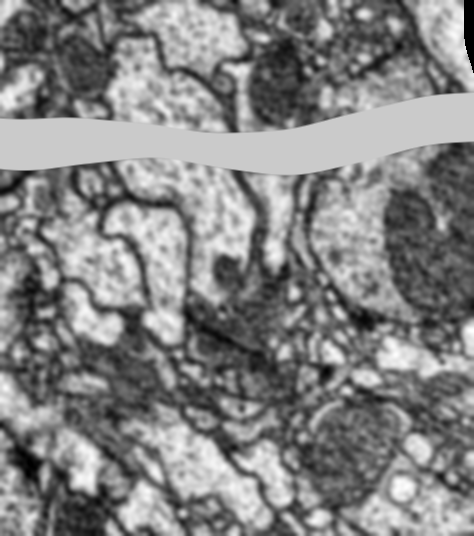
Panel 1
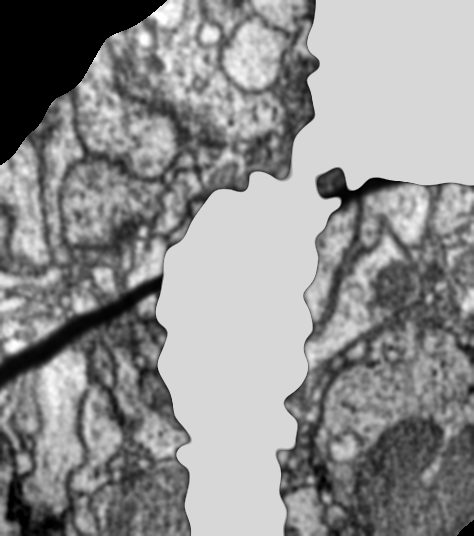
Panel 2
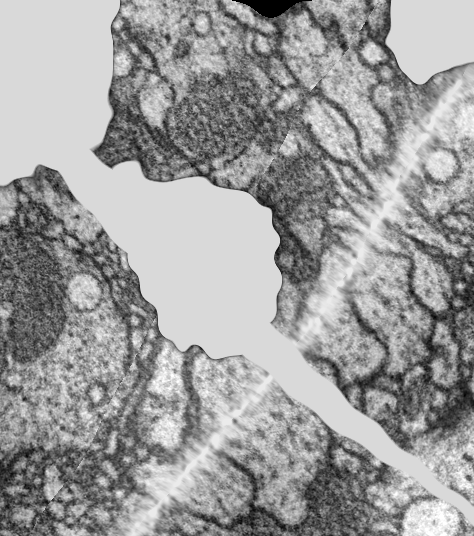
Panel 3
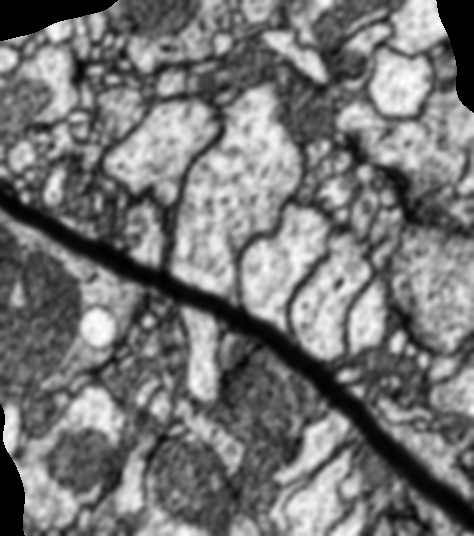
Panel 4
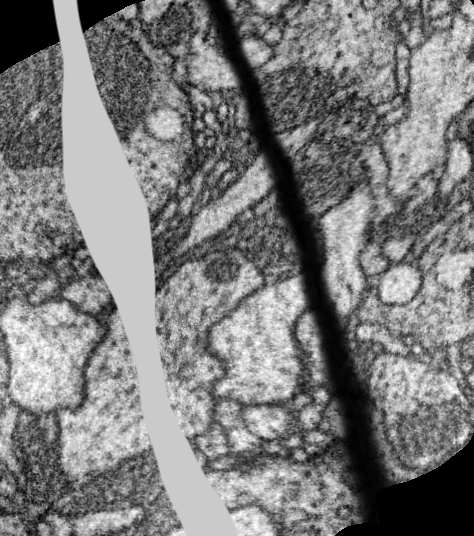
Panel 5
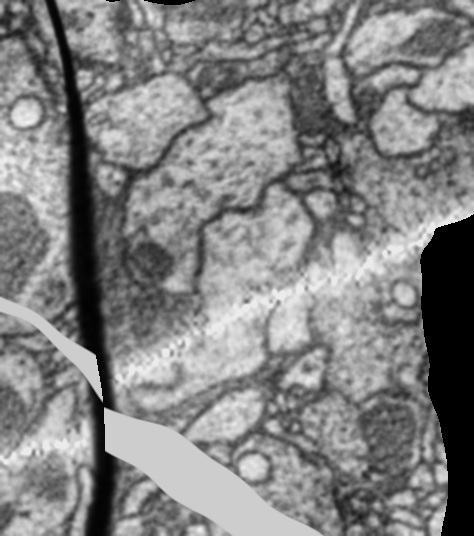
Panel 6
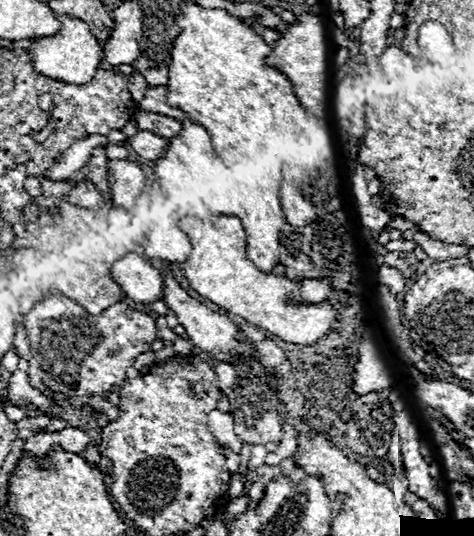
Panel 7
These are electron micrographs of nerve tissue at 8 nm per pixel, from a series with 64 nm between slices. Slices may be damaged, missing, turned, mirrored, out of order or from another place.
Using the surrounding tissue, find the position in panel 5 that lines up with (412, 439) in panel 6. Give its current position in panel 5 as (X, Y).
(440, 443)

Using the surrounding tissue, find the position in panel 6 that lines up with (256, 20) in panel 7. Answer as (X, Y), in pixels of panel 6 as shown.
(214, 80)

